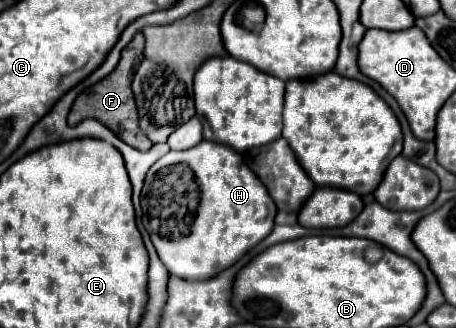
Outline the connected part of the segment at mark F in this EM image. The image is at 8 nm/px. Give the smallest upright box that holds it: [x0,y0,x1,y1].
[69,33,151,151]

